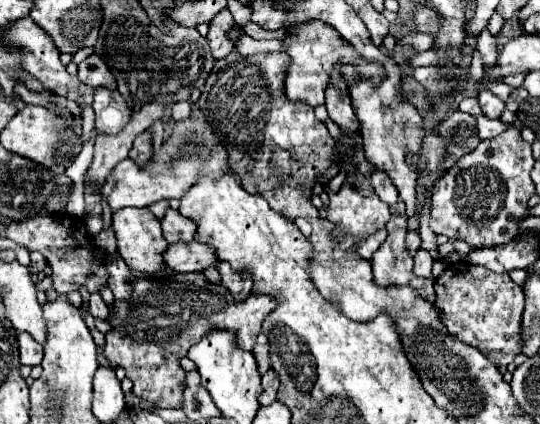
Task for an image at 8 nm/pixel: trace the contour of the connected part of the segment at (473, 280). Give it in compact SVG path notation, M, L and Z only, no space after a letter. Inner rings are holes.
M456 262L446 266L434 288L442 322L460 342L478 348L496 366L508 366L522 352L524 292L506 272L494 274L484 266Z

